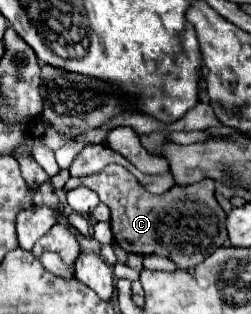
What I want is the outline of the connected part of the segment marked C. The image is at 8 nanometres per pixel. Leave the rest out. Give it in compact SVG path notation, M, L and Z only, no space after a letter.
M109 164L105 166L101 172L93 174L93 176L83 176L83 178L69 178L65 184L65 190L71 190L75 186L87 186L93 192L97 192L99 200L103 204L109 206L111 210L111 230L113 230L113 240L129 254L139 254L139 256L147 256L147 254L159 254L159 256L167 256L169 260L173 260L179 268L193 268L197 264L201 264L213 250L217 250L219 246L225 244L227 240L227 230L225 230L225 212L223 208L217 204L215 194L213 194L213 180L201 180L201 192L195 192L195 186L173 186L169 192L165 194L151 194L145 192L145 188L141 188L141 184L137 182L135 176L131 176L131 172L127 172L123 166L119 164Z

